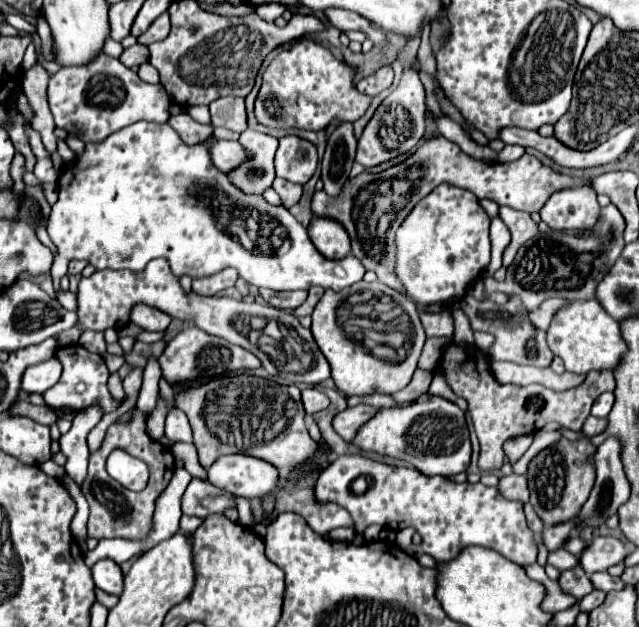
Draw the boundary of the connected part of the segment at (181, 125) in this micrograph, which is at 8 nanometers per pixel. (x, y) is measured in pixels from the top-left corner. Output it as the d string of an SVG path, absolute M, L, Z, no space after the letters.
M181 112L177 116L171 116L169 118L169 126L181 136L181 140L185 144L197 144L197 142L203 142L207 136L211 136L213 128L211 126L203 126L199 122L195 122L189 114Z

